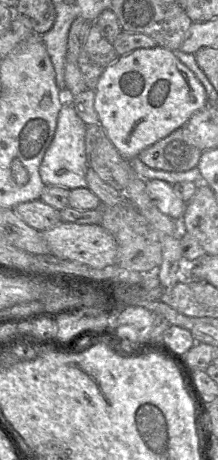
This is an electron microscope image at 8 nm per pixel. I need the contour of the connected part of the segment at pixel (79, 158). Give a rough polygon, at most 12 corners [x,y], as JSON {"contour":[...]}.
{"contour":[[63,104],[40,165],[45,186],[87,188],[87,125]]}

